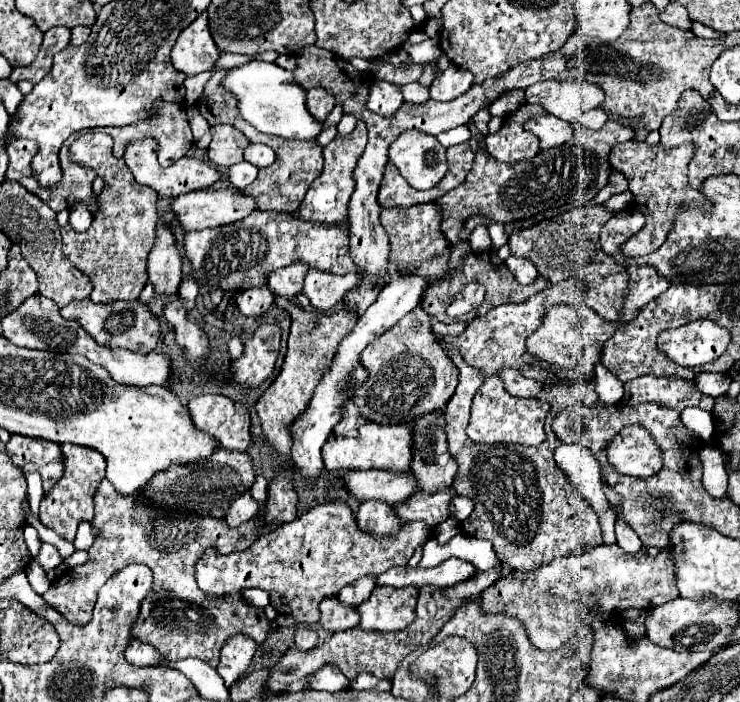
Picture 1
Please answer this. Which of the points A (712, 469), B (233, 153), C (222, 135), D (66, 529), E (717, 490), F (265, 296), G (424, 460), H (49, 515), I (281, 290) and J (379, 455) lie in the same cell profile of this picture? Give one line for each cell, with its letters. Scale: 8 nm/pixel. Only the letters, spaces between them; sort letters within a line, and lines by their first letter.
A E
B C
D H
F
G
I
J

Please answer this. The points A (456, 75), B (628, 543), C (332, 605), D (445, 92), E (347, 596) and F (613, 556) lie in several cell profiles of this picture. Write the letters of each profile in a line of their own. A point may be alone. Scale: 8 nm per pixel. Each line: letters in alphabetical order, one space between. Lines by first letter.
A D
B
C
E
F

